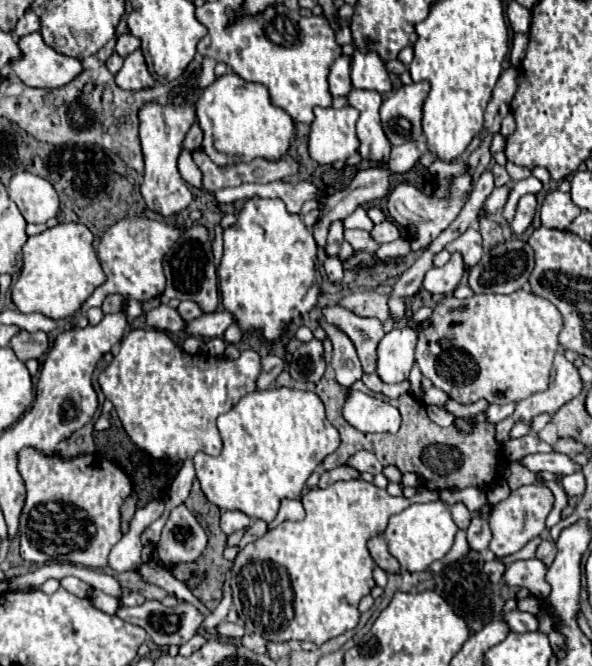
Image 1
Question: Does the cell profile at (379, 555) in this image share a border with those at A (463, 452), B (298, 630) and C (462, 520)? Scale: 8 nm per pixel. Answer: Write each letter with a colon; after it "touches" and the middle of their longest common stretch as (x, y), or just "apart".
A: apart
B: touches (369, 550)
C: apart

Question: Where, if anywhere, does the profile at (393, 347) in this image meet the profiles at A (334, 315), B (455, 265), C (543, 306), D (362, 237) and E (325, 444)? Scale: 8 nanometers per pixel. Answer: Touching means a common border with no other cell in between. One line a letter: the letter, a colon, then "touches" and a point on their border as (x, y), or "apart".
A: touches (376, 351)
B: apart
C: touches (415, 346)
D: apart
E: apart

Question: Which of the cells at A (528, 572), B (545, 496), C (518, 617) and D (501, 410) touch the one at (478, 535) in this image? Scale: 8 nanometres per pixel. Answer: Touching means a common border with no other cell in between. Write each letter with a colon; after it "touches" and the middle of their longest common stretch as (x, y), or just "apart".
A: apart
B: touches (490, 532)
C: apart
D: apart

